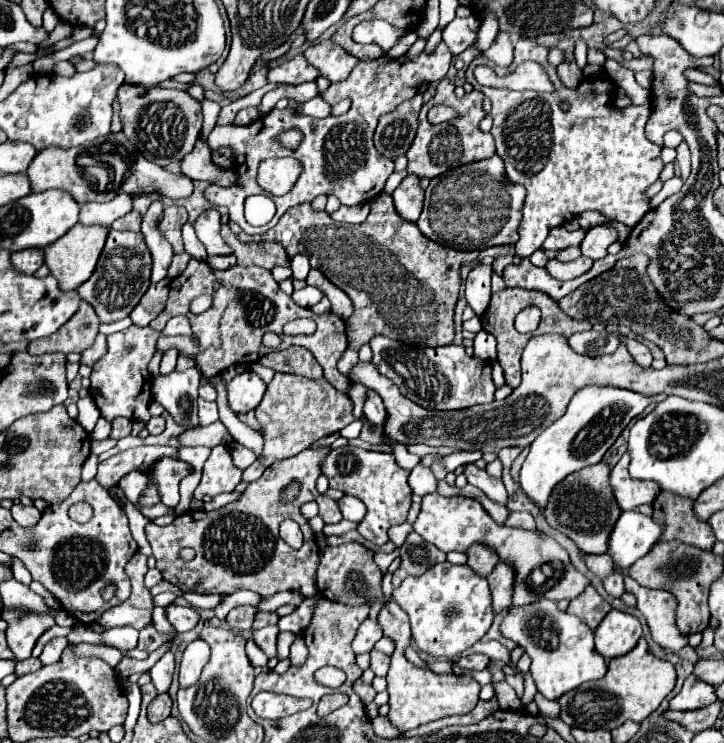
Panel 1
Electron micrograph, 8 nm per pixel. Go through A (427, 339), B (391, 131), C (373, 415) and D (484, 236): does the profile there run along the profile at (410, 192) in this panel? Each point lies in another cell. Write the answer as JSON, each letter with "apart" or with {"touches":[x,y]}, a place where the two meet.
{"A":{"touches":[397,211]},"B":"apart","C":"apart","D":{"touches":[422,206]}}

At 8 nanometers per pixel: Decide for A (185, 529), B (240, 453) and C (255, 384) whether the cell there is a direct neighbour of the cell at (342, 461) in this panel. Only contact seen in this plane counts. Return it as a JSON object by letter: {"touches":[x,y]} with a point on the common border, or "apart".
{"A":{"touches":[322,461]},"B":"apart","C":"apart"}

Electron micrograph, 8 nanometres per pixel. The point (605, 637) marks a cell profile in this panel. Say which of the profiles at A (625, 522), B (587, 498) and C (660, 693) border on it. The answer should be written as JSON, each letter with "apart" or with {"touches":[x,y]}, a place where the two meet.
{"A":"apart","B":"apart","C":{"touches":[626,652]}}

